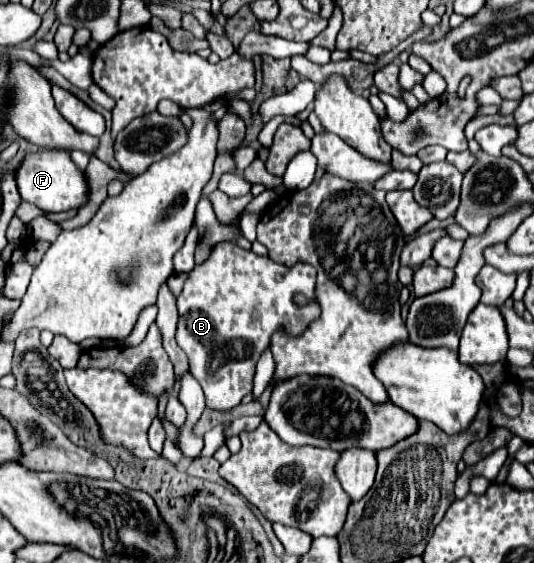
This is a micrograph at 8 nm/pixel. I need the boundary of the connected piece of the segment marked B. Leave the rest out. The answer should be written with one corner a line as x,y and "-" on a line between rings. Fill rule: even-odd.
218,243
208,261
202,265
196,265
194,271
190,271
188,281
184,283
184,289
178,303
178,345
190,359
190,373
204,389
206,407
216,411
230,411
236,407
244,395
252,393
252,381
254,381
254,369
264,353
264,349
270,345
270,337
278,327
286,327
288,333
300,335
308,323
312,323
320,311
314,303
314,285
316,285
316,271
314,267
306,263
298,263
294,267
282,267
270,259
264,259
252,251
246,251
234,243
-
304,293
312,303
306,307
296,307
292,295

